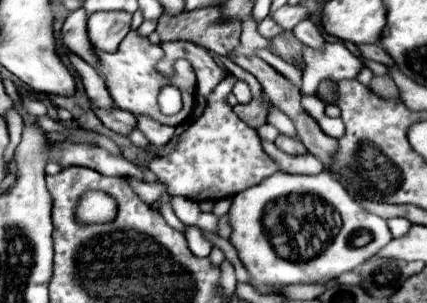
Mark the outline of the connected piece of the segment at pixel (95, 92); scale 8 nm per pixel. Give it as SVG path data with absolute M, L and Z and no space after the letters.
M70 55L70 67L80 75L80 79L84 81L84 87L86 87L86 93L88 97L92 99L94 105L100 105L100 109L110 109L110 107L116 107L110 93L108 93L108 87L104 85L104 79L100 77L100 73L88 65L86 61L82 61L80 57L76 55Z

